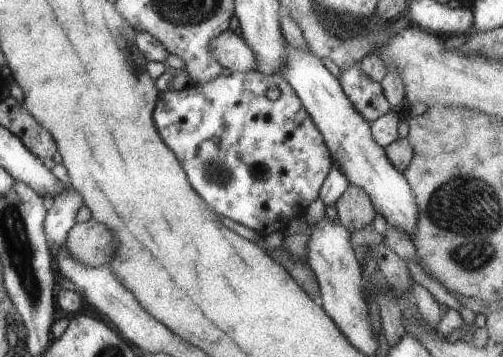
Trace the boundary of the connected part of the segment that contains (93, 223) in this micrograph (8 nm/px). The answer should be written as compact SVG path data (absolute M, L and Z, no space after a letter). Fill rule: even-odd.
M93 218L85 223L75 223L67 233L64 246L76 261L93 268L108 265L117 248L110 228Z

